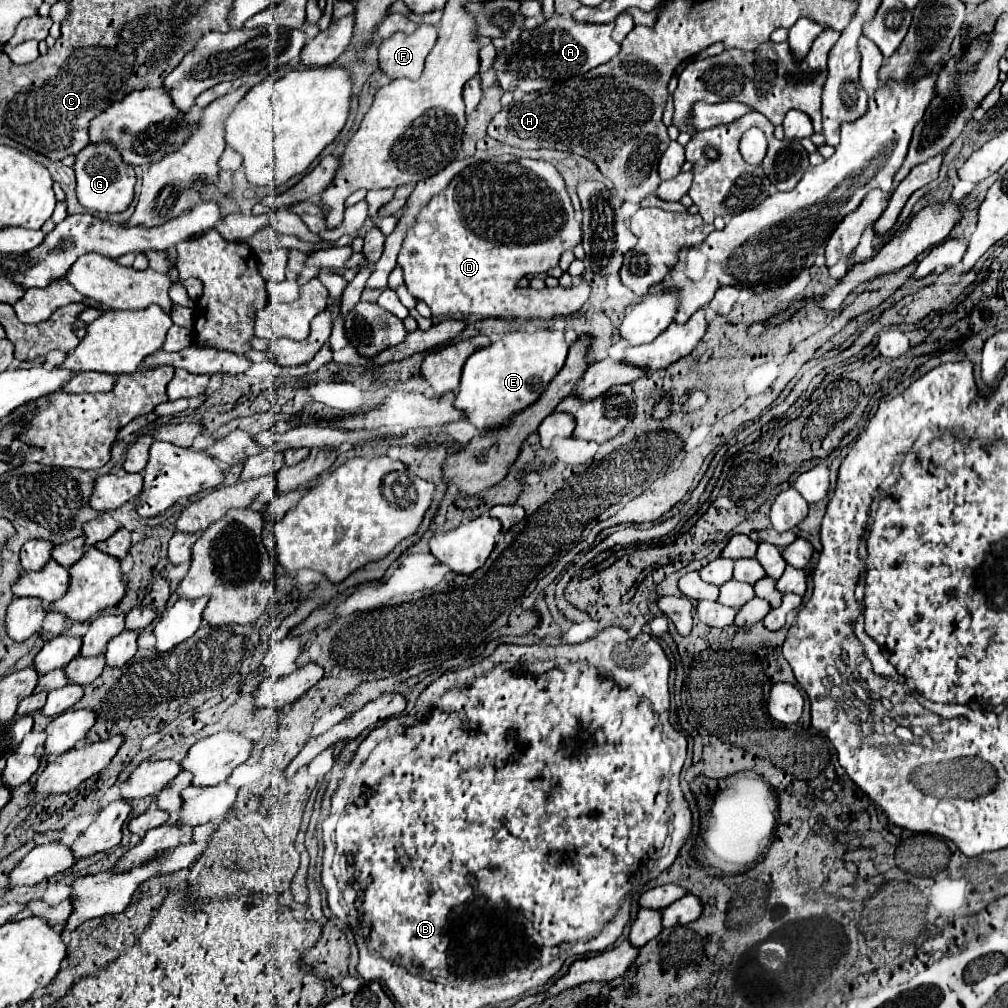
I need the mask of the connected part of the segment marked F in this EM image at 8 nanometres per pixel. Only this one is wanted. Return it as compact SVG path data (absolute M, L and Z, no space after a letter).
M418 25L410 35L394 33L380 45L380 69L392 79L418 79L424 71L424 61L438 41L438 25Z

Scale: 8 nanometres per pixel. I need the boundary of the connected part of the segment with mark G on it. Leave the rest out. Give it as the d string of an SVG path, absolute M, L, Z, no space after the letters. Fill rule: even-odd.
M102 141L102 143L88 143L78 155L76 155L76 163L74 163L74 171L76 171L76 193L78 193L78 201L92 211L100 211L100 213L120 213L124 211L132 199L134 199L134 185L136 185L136 173L134 167L128 165L114 143Z

